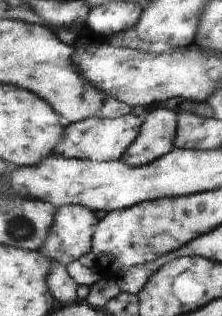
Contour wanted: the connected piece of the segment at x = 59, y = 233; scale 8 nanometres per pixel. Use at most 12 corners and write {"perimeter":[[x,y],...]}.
{"perimeter":[[54,210],[41,252],[67,266],[93,250],[96,214]]}

